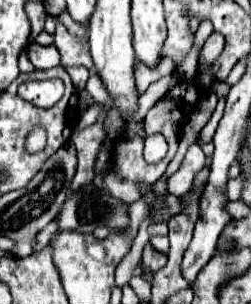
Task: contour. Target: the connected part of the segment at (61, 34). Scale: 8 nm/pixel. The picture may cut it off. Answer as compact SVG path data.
M57 21L57 31L55 31L55 47L61 53L61 65L63 67L84 66L88 69L94 67L91 55L89 55L89 45L77 39L75 35L71 37L67 29Z

